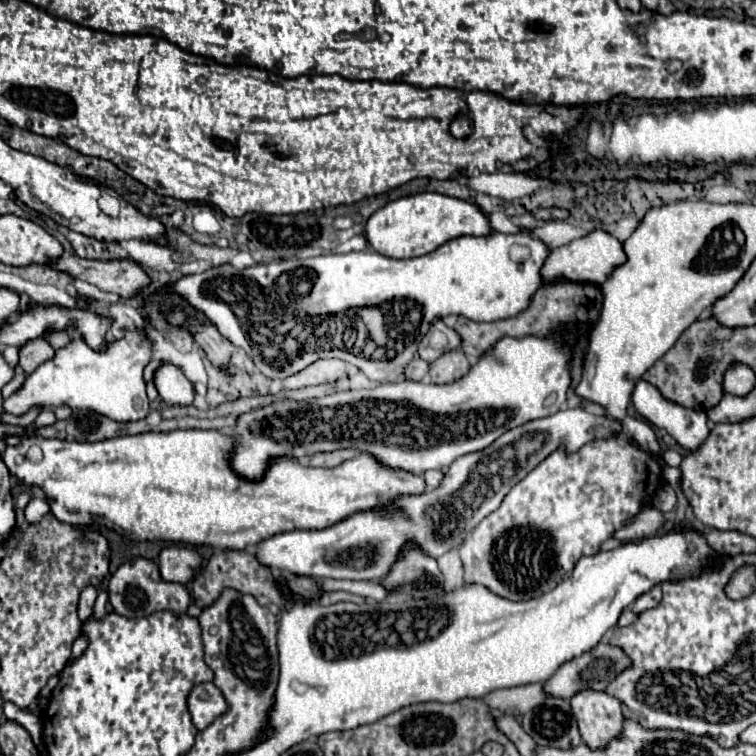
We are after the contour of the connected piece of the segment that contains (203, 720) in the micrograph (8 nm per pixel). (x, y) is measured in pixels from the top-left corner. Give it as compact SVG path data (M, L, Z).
M204 682L190 692L188 708L190 708L190 714L192 714L196 728L204 730L220 714L226 712L226 700L224 700L222 692L212 682Z

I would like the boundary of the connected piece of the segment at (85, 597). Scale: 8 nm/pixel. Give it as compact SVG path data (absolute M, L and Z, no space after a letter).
M93 586L85 588L78 601L78 617L81 622L85 622L92 614L93 608L98 596L98 589Z

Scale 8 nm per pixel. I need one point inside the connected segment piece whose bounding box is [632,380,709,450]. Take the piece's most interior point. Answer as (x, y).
(688, 427)

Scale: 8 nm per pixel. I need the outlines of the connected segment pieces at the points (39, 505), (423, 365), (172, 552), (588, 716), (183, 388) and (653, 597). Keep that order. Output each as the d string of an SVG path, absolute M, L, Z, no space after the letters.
M34 492L34 496L32 496L32 500L28 502L28 506L26 506L26 510L24 510L24 514L26 514L26 520L30 522L30 524L36 524L36 522L40 522L40 518L48 512L48 500L46 500L46 496L42 494L42 492Z
M414 358L414 360L408 364L408 368L406 368L406 378L408 378L408 380L414 380L414 382L420 382L420 380L424 380L424 376L428 374L428 368L430 368L428 362L424 362L422 358Z
M170 546L160 552L160 574L166 582L186 584L194 578L202 564L202 556L186 546Z
M580 690L570 698L572 714L578 722L582 740L596 748L604 746L622 730L622 706L614 696L598 690Z
M164 364L156 370L154 376L156 388L160 392L160 398L168 406L190 406L194 400L194 388L192 384L184 378L180 368L174 364Z
M656 584L656 586L652 586L648 592L640 594L640 596L630 604L630 608L632 608L634 614L642 614L644 610L650 610L652 606L658 606L658 602L660 602L660 586Z

